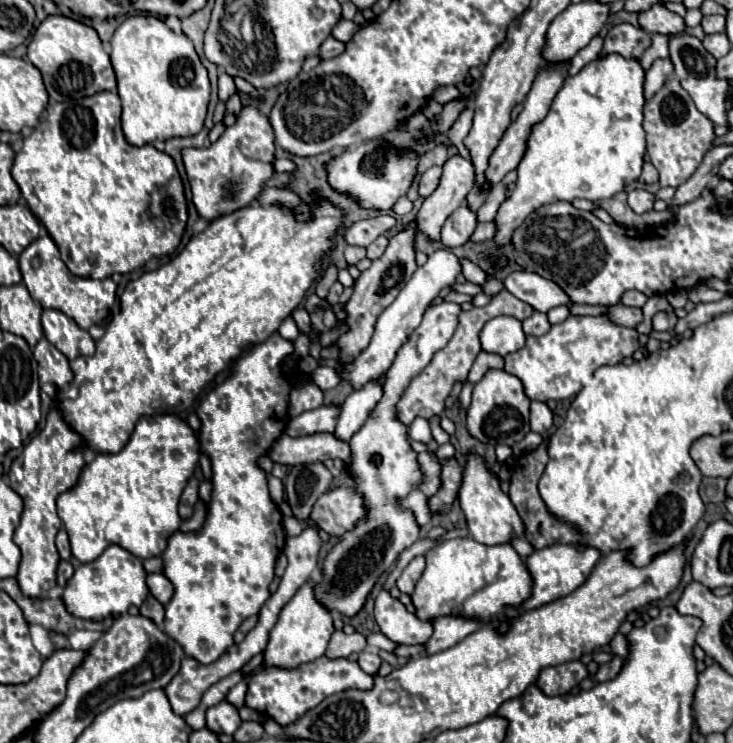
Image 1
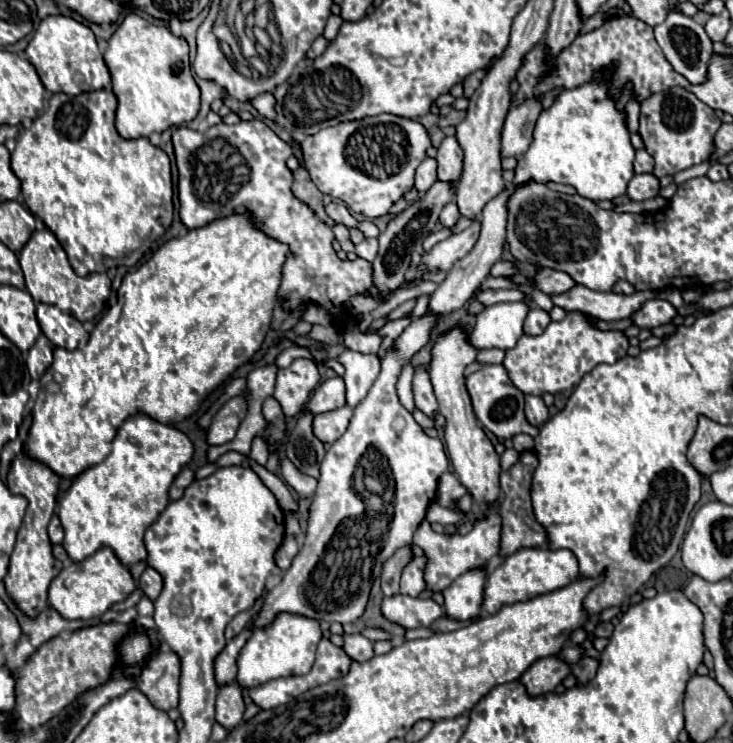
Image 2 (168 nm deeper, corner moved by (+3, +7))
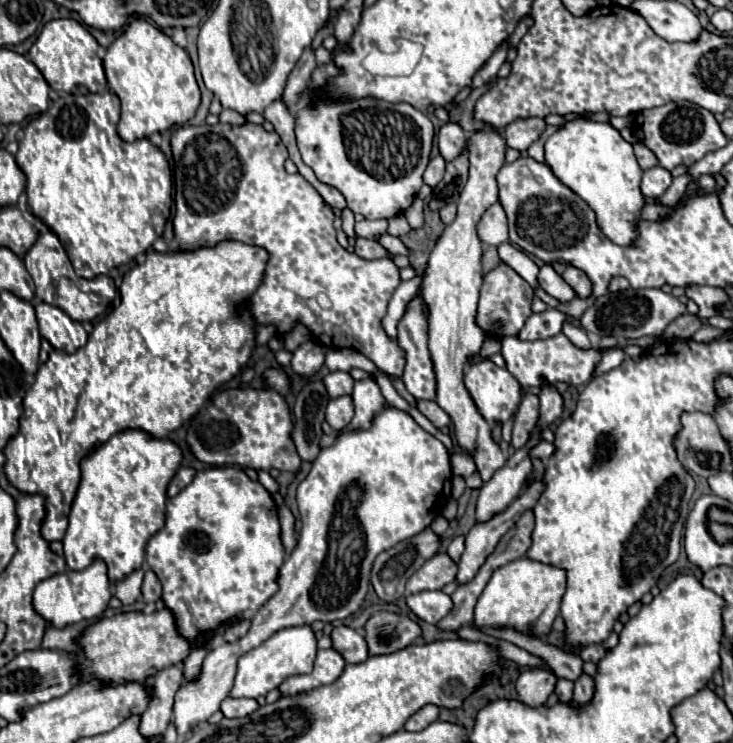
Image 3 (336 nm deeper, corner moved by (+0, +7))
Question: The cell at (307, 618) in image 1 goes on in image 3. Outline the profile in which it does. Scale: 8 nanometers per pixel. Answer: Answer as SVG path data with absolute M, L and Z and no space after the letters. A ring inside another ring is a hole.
M310 625L302 627L286 627L274 633L260 647L248 651L238 659L238 671L232 687L232 697L260 697L268 691L276 689L290 675L304 675L312 671L312 663L318 651L318 641Z

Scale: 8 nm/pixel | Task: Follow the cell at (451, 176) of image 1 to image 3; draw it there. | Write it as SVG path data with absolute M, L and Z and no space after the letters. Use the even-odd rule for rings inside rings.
M452 121L446 123L438 133L438 147L440 147L440 155L444 157L446 163L454 161L466 147L464 131Z

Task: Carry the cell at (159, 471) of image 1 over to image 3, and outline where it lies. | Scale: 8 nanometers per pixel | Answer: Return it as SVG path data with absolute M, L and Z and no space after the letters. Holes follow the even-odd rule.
M126 429L112 435L104 445L82 461L82 481L74 497L68 531L62 539L64 557L70 569L86 569L94 559L104 559L112 581L124 579L144 563L144 547L148 539L164 525L166 487L182 463L182 449L170 439L158 439L142 429Z

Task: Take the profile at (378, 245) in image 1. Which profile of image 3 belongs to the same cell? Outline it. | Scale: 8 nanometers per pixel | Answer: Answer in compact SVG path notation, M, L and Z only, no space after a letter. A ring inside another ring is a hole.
M356 239L356 253L362 259L382 259L388 255L388 251L374 239Z

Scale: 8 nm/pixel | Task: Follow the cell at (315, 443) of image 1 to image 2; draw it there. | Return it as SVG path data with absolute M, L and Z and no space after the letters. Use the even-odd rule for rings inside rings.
M347 405L339 407L339 409L331 411L331 413L319 413L313 419L313 433L323 443L327 443L327 441L333 443L333 441L337 441L345 433L351 415L353 415L353 409L347 407Z

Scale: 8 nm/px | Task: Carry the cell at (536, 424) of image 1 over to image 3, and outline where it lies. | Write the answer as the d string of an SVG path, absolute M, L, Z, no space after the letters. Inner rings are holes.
M526 393L520 401L518 413L514 417L514 429L512 429L512 447L522 449L528 441L532 431L536 429L540 419L540 401L536 395Z

